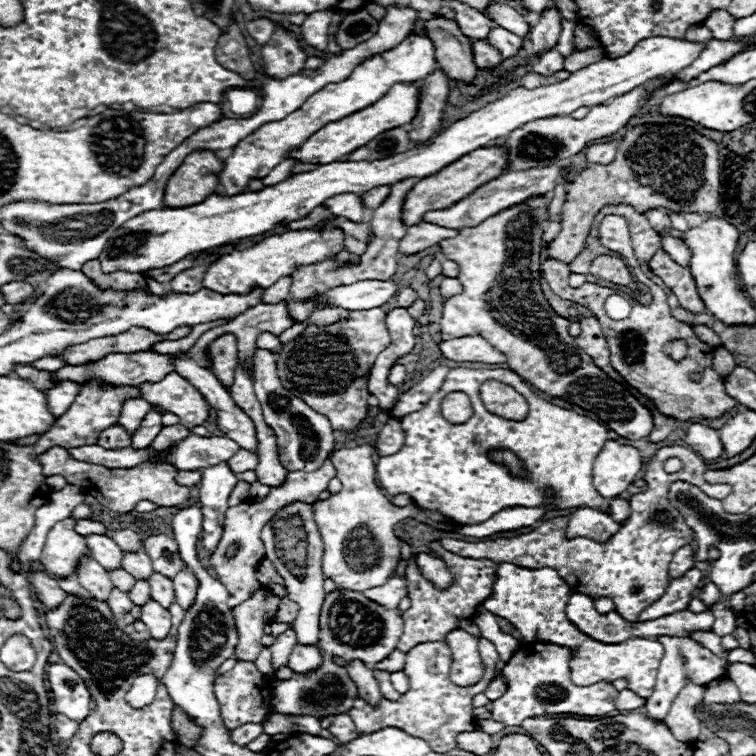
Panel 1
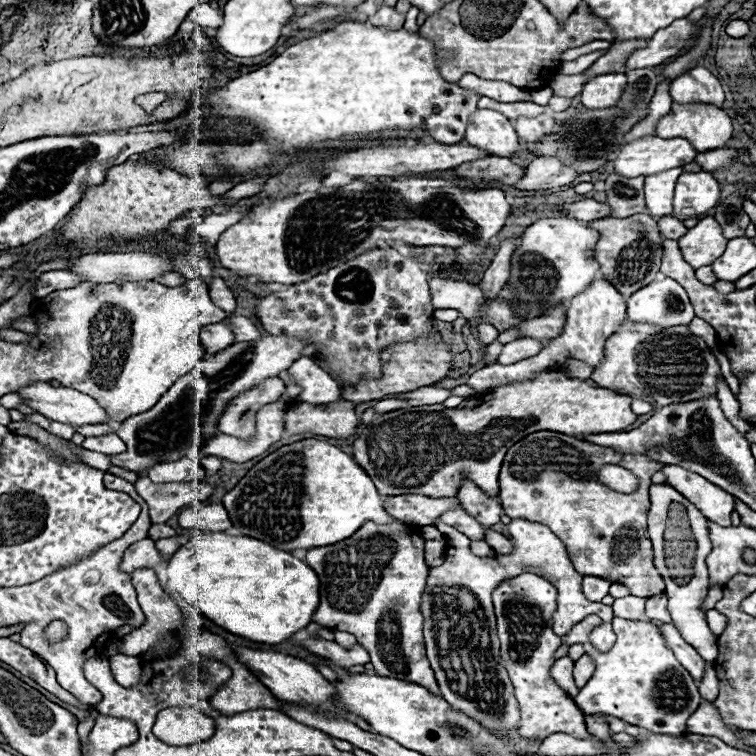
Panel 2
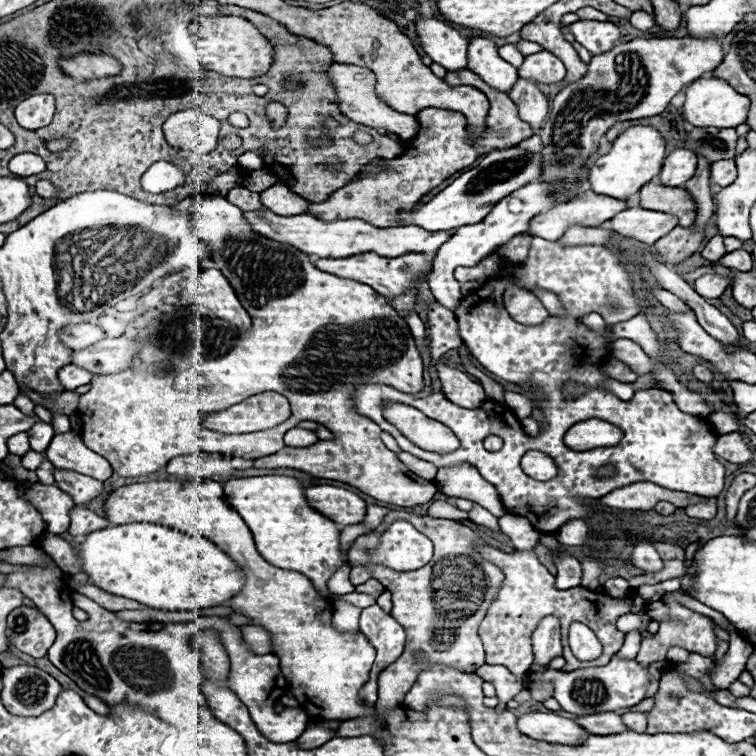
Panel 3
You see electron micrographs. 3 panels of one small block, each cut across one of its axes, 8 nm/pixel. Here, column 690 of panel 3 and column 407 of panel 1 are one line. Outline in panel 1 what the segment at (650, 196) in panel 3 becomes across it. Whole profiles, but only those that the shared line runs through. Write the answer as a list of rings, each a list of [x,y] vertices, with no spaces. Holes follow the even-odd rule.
[[[496,142],[494,146],[488,146],[488,148],[478,148],[476,152],[462,156],[460,160],[456,160],[456,164],[448,164],[444,172],[436,172],[436,176],[428,176],[428,180],[420,180],[412,188],[412,192],[406,196],[406,202],[404,202],[404,224],[414,226],[422,222],[422,216],[430,210],[450,208],[452,204],[464,200],[464,196],[472,194],[476,188],[486,184],[488,180],[494,180],[500,174],[504,174],[506,166],[508,166],[508,156],[502,142]]]

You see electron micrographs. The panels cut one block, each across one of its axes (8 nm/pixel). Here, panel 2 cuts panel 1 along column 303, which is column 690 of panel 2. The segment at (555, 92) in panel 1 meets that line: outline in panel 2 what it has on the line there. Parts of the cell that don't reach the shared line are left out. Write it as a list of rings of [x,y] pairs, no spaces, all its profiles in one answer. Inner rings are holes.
[[[710,172],[680,174],[674,194],[674,216],[678,220],[704,216],[720,204],[720,184]]]

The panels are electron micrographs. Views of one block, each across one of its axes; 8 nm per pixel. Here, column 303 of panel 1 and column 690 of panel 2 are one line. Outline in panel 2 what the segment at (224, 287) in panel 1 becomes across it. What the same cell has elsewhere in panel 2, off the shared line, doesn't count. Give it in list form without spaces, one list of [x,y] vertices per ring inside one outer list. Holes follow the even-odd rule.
[[[712,216],[702,218],[678,240],[680,250],[692,268],[708,266],[716,258],[720,258],[726,248],[726,242],[728,240],[722,236],[722,228]]]

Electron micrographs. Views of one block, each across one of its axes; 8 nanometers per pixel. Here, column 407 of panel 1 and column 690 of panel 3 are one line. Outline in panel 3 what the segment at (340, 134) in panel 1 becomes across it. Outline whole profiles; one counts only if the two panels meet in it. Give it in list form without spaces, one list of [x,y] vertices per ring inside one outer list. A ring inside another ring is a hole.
[[[702,76],[700,80],[694,80],[686,88],[686,102],[682,106],[684,120],[692,126],[700,128],[736,128],[746,122],[750,108],[750,100],[744,94],[738,94],[728,82],[714,78],[714,76]]]

